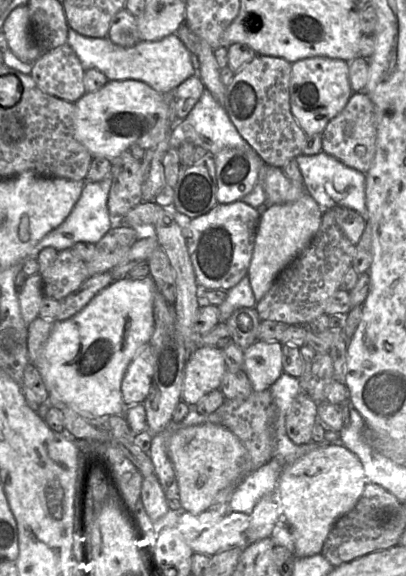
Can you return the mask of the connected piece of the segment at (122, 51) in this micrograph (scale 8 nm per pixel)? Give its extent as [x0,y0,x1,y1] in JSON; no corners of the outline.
[67,28,198,93]

